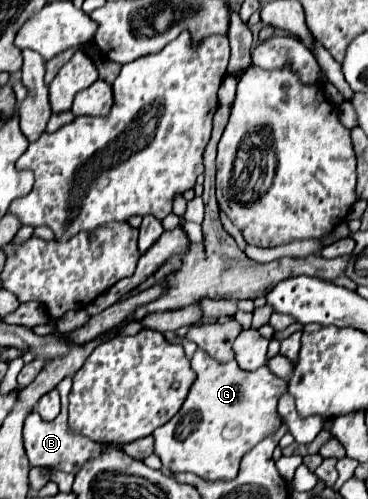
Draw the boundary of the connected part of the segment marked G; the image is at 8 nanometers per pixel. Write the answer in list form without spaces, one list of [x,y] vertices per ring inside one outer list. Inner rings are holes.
[[[196,350],[190,358],[192,370],[196,372],[196,380],[190,386],[190,392],[182,404],[182,408],[172,416],[172,420],[160,426],[154,438],[154,454],[162,460],[162,464],[172,472],[192,472],[204,480],[232,480],[238,472],[240,460],[244,452],[254,448],[264,436],[276,432],[280,426],[280,416],[276,412],[278,398],[286,390],[286,382],[270,372],[268,366],[258,368],[256,372],[242,372],[236,368],[236,362],[216,362],[204,350]]]

